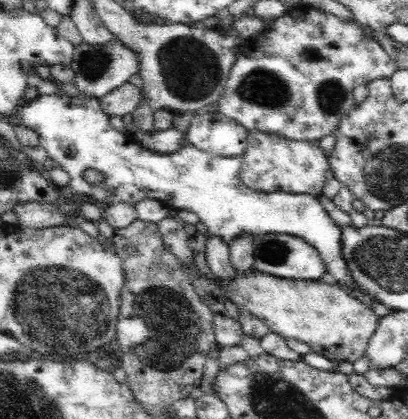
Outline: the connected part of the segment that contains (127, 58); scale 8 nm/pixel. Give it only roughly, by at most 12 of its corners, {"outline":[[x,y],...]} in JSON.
{"outline":[[118,40],[74,49],[72,84],[99,100],[137,75]]}

